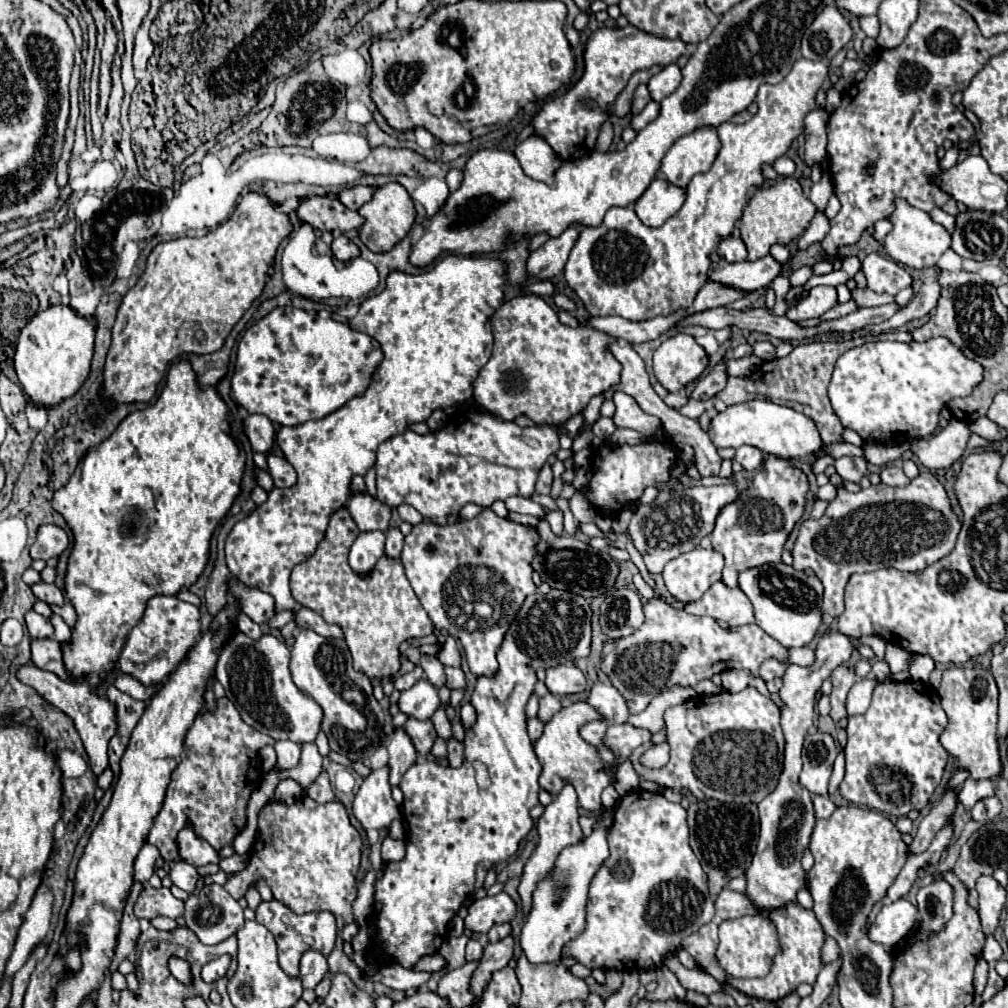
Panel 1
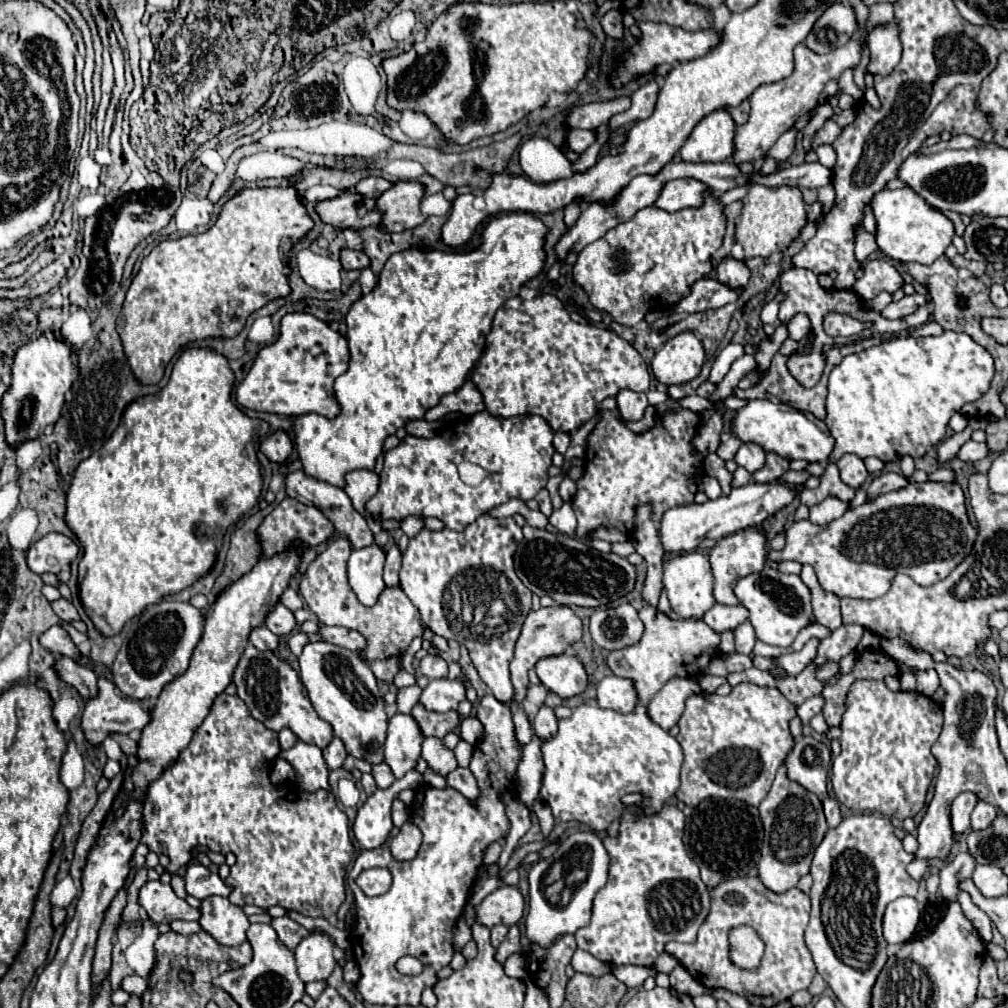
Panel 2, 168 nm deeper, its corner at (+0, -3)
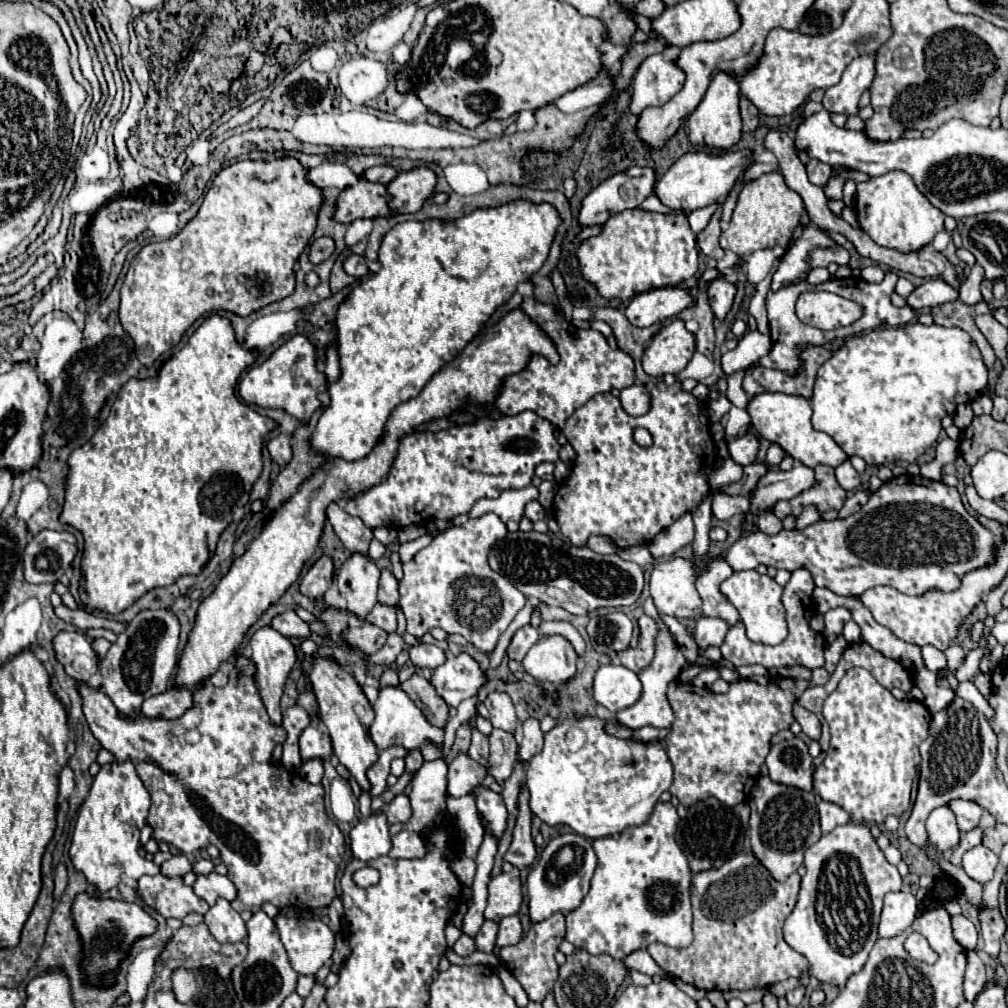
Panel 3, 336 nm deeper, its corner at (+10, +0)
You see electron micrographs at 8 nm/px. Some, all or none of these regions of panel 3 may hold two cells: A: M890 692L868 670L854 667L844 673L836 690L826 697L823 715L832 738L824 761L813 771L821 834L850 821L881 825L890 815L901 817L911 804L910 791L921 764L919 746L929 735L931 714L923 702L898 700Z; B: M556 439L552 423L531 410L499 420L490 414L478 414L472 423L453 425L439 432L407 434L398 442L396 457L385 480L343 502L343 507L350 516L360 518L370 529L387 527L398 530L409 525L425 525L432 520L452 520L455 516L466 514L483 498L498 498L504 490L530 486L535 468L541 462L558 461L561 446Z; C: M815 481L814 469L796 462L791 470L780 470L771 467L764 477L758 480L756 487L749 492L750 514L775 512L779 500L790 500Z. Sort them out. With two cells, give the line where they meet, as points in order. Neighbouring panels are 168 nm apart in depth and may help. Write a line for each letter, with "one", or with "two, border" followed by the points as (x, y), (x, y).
A: two, border (818, 799), (832, 801), (839, 805), (849, 815), (851, 820)
B: one
C: one

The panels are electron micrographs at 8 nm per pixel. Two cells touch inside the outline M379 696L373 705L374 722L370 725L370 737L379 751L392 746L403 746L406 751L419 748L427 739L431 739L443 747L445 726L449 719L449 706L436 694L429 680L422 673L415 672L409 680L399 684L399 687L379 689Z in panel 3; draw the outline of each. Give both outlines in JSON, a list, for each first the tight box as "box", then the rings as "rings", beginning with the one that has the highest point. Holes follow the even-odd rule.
[{"box":[399,672,449,728],"rings":[[[415,672],[409,680],[399,684],[399,688],[408,695],[414,705],[421,708],[431,726],[445,728],[449,719],[449,706],[436,694],[431,682],[426,680],[422,673]]]},{"box":[370,687,445,751],"rings":[[[385,687],[379,689],[379,696],[373,705],[375,712],[374,722],[370,725],[370,737],[379,751],[387,750],[392,746],[403,746],[406,751],[419,748],[427,739],[431,739],[443,747],[445,728],[431,726],[426,721],[421,708],[414,705],[408,695],[399,687]]]}]

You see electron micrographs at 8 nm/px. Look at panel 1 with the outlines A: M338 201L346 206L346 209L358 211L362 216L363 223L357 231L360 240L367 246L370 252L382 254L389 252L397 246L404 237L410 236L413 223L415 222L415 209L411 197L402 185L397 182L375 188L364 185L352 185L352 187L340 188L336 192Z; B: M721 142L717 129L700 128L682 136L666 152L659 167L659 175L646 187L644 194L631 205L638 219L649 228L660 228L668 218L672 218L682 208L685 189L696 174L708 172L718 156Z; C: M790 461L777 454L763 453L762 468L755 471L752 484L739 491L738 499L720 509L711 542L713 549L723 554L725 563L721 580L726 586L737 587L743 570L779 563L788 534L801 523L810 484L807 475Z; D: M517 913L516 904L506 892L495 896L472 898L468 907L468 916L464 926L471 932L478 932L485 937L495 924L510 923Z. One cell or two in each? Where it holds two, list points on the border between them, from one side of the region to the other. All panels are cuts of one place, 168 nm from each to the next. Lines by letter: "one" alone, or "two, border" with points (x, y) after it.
A: two, border (375, 189), (370, 199), (358, 210)
B: two, border (658, 176), (661, 176), (670, 184), (684, 189)
C: one
D: one

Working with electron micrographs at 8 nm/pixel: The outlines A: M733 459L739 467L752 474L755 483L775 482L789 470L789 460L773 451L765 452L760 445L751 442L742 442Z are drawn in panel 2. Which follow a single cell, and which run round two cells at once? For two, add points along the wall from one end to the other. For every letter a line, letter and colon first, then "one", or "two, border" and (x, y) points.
A: two, border (765, 452), (763, 467), (752, 474)

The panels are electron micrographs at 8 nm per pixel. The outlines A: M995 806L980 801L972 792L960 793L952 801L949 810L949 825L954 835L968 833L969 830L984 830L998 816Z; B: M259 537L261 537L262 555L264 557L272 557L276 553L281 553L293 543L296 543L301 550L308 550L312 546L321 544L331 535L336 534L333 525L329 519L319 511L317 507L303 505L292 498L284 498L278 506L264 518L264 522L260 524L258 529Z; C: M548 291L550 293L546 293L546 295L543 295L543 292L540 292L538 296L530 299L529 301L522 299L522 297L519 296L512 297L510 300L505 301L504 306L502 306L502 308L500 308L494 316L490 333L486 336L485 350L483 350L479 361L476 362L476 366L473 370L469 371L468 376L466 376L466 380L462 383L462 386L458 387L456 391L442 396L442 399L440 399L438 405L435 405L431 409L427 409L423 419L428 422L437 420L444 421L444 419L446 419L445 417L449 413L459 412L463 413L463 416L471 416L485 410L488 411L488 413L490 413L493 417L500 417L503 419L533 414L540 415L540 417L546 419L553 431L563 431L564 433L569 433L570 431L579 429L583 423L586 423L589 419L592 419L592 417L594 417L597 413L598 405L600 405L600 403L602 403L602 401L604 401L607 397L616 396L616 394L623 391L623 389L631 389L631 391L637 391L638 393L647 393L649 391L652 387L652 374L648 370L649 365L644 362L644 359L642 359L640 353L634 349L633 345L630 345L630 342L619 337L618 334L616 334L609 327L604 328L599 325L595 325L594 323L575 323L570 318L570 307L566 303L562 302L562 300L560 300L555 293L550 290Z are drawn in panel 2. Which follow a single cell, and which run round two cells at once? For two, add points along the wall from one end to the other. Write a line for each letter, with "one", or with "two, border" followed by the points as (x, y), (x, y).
A: two, border (978, 799), (970, 813), (971, 829)
B: one
C: two, border (473, 370), (472, 380), (482, 396), (485, 409)

